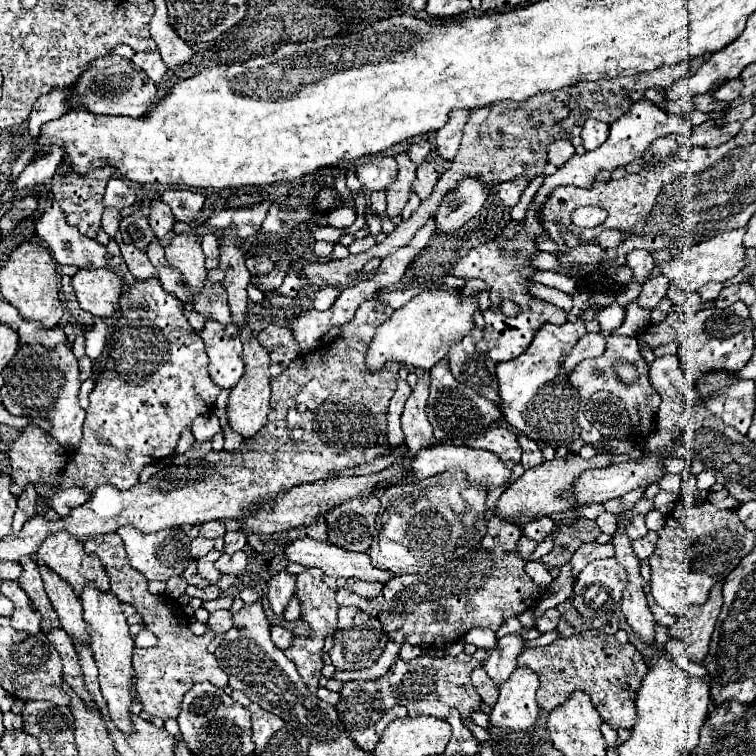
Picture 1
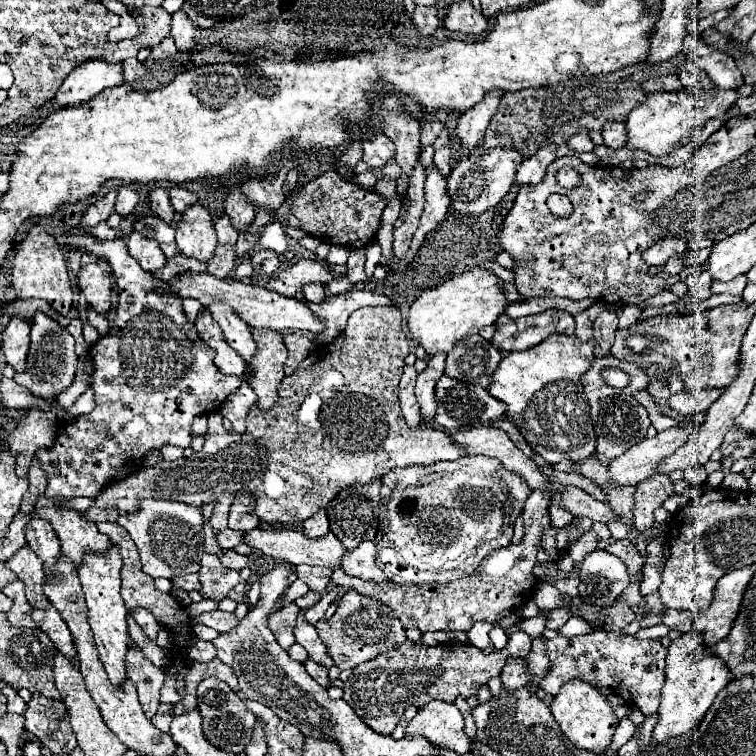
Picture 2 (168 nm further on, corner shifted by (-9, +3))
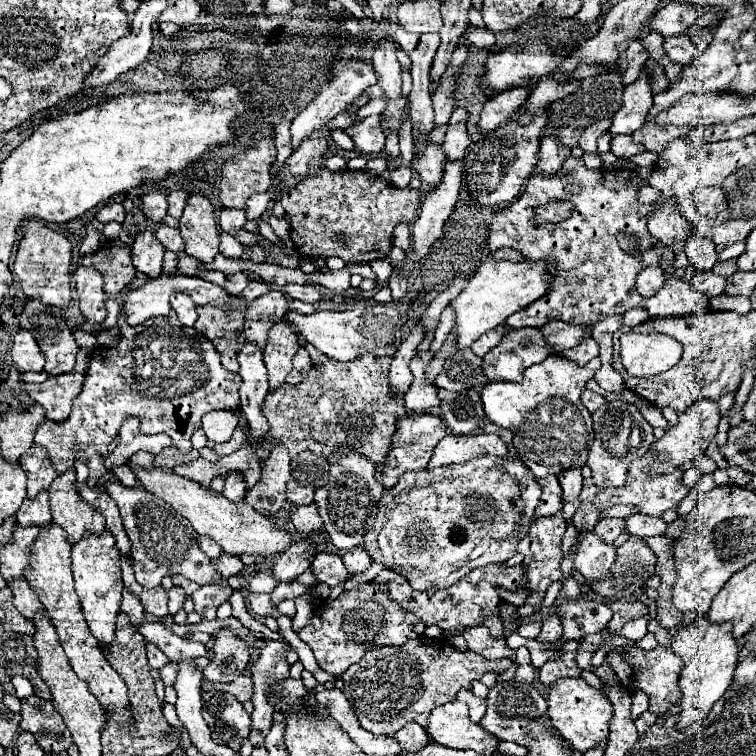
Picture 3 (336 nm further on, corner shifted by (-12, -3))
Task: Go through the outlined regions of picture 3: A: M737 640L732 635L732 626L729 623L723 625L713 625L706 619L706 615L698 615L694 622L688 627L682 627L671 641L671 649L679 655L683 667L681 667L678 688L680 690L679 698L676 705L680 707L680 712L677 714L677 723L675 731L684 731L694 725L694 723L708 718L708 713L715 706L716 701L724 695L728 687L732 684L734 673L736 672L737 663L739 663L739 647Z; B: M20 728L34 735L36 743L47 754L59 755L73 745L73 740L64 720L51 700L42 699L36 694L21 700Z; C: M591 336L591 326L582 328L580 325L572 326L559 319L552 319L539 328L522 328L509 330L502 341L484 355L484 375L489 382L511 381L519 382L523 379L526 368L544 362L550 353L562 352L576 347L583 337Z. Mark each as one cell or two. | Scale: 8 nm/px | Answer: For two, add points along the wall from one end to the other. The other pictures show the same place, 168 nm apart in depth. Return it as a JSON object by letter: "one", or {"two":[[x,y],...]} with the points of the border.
{"A":"one","B":"one","C":{"two":[[539,328],[544,344],[552,352]]}}

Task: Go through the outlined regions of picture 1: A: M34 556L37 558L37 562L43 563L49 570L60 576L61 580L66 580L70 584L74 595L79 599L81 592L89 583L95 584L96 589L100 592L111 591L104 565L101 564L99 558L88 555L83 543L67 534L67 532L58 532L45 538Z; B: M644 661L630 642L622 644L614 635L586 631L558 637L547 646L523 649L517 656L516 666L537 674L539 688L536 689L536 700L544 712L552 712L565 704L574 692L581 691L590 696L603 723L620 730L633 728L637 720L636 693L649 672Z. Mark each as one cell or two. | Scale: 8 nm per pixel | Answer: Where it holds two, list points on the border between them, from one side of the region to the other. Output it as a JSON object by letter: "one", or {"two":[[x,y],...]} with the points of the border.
{"A":"one","B":"one"}

